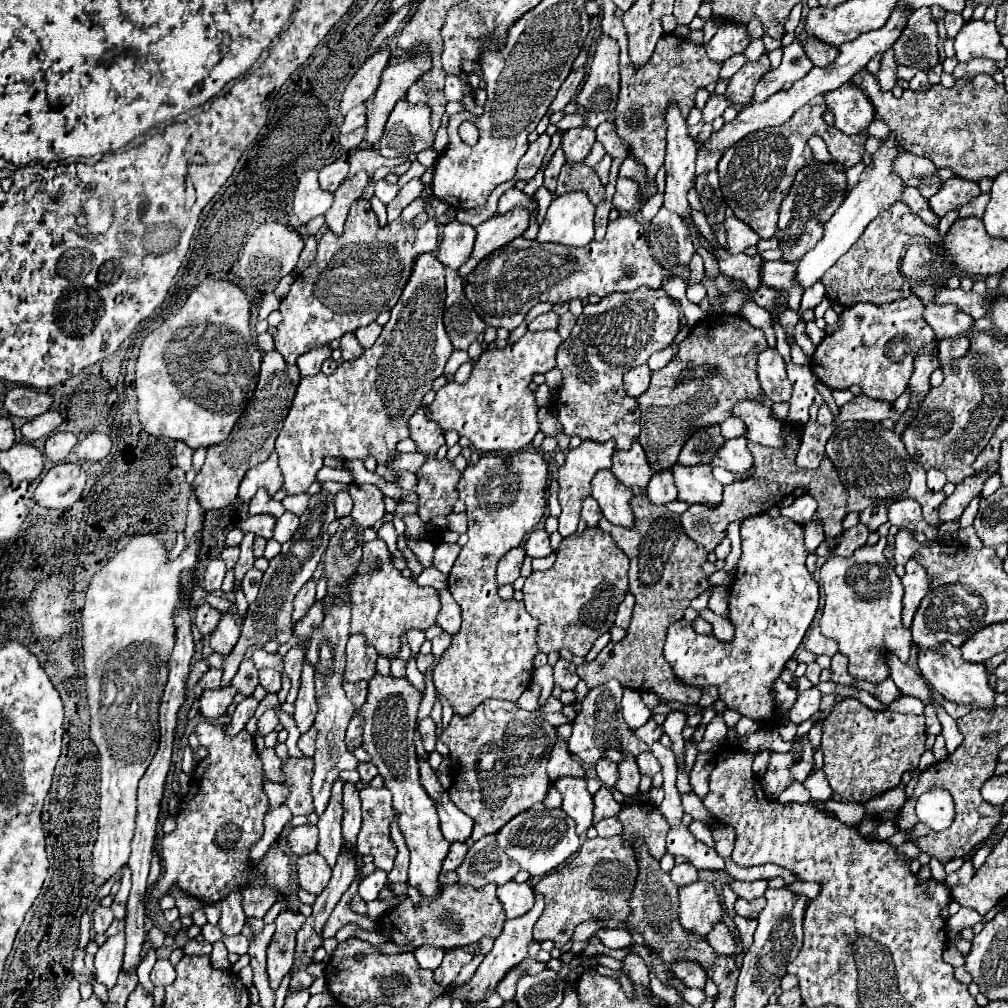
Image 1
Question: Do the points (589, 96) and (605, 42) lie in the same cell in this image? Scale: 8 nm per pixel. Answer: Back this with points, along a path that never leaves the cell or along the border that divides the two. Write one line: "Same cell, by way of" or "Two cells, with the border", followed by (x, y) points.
Same cell, by way of (597, 69)

